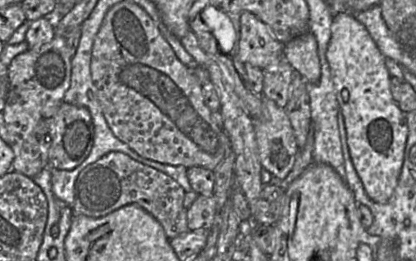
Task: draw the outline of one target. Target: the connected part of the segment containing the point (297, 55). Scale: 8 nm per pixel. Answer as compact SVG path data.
M304 33L283 45L283 57L308 83L316 83L321 76L318 45L315 36Z

